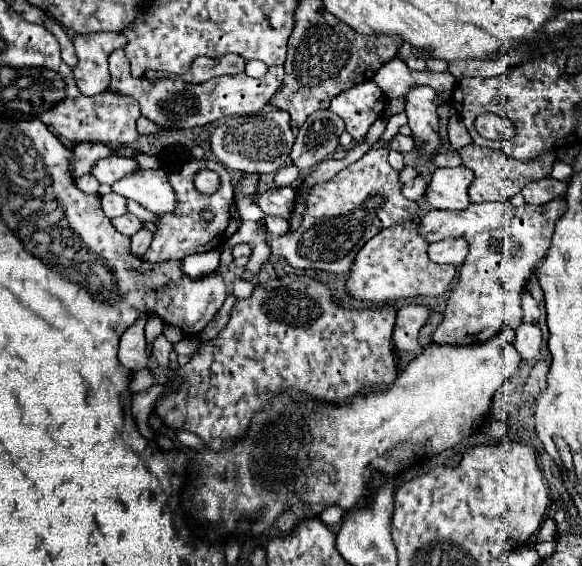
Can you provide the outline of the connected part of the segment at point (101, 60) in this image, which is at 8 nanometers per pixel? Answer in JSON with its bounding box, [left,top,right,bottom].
[74,33,126,95]

